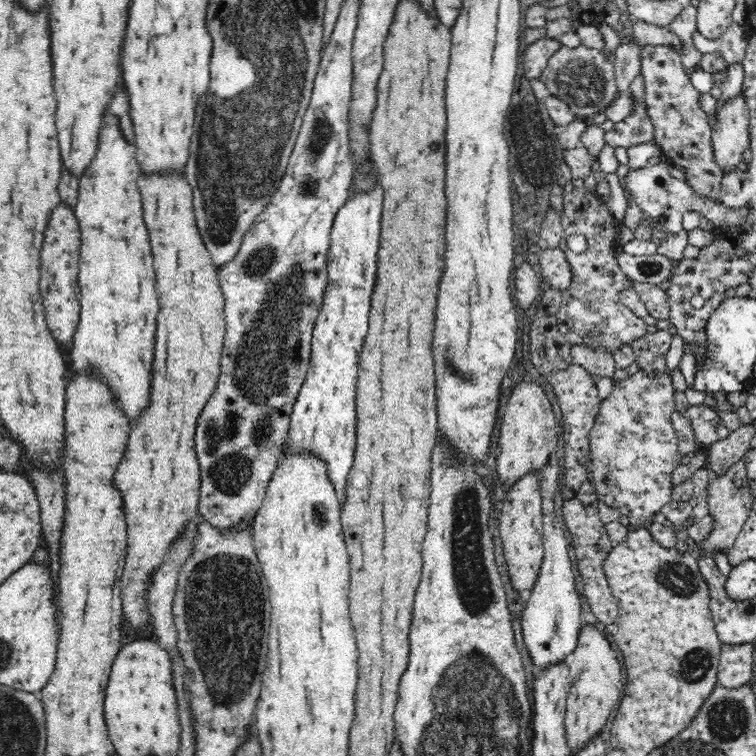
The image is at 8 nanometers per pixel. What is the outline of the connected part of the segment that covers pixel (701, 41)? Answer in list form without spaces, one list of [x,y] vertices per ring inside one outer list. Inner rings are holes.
[[[732,21],[726,32],[710,40],[704,38],[697,30],[692,34],[692,40],[698,51],[704,54],[716,54],[722,58],[726,65],[741,64],[746,58],[746,48],[748,48],[748,33],[742,24]]]

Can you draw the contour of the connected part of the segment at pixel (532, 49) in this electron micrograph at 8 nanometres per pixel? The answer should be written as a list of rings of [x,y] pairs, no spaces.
[[[546,37],[532,44],[527,45],[528,48],[524,50],[524,56],[522,56],[522,68],[524,69],[524,75],[526,79],[538,79],[544,68],[548,66],[550,58],[554,56],[554,53],[560,50],[561,43],[553,38]]]

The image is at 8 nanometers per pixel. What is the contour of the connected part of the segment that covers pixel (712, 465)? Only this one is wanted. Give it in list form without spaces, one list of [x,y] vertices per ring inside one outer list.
[[[753,423],[742,424],[724,440],[710,444],[706,450],[710,471],[718,476],[726,474],[732,464],[736,464],[750,450],[754,433]]]

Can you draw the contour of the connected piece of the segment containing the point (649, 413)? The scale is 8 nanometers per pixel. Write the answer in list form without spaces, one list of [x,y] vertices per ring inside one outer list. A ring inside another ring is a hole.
[[[641,369],[624,380],[614,383],[608,398],[604,398],[591,428],[589,436],[589,456],[587,480],[595,487],[598,501],[617,508],[622,516],[627,516],[635,529],[650,529],[652,516],[672,501],[671,474],[680,465],[679,438],[672,426],[674,414],[674,387],[671,375],[648,376]]]

